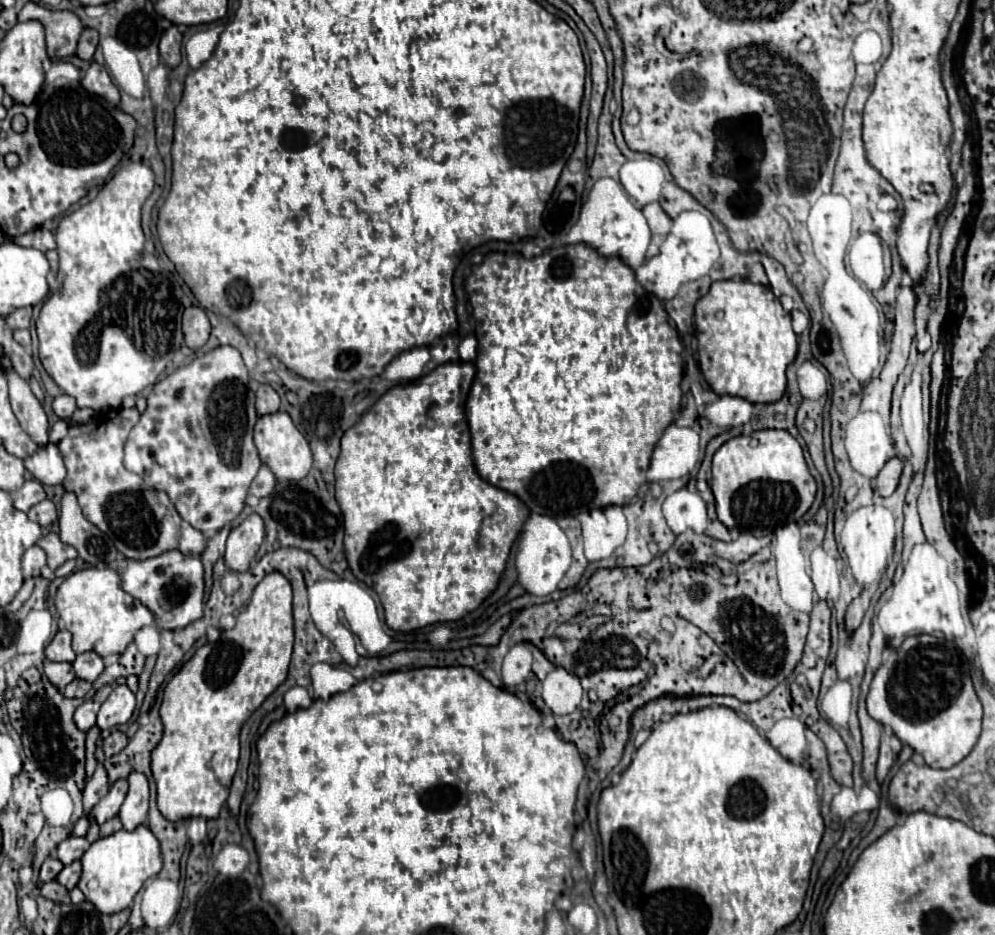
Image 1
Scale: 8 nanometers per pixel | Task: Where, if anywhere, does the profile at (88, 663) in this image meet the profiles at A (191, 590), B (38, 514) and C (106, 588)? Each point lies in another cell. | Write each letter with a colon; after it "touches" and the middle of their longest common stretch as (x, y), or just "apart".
A: apart
B: apart
C: touches (94, 652)

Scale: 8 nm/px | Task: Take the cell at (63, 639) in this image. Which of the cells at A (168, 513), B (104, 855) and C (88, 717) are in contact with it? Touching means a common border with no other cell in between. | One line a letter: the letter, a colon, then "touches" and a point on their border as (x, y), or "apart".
A: apart
B: apart
C: apart

